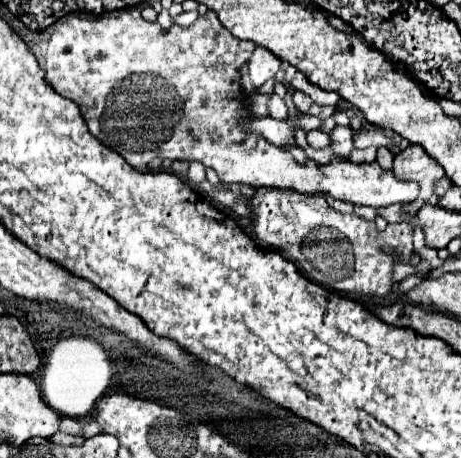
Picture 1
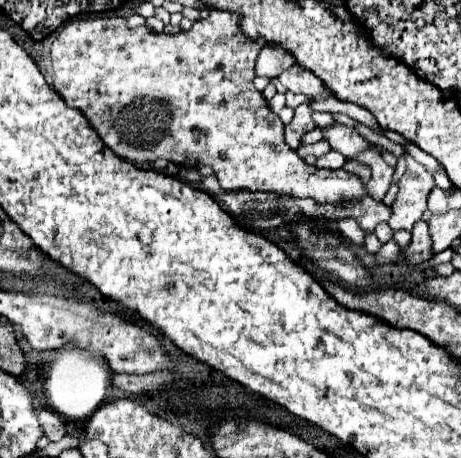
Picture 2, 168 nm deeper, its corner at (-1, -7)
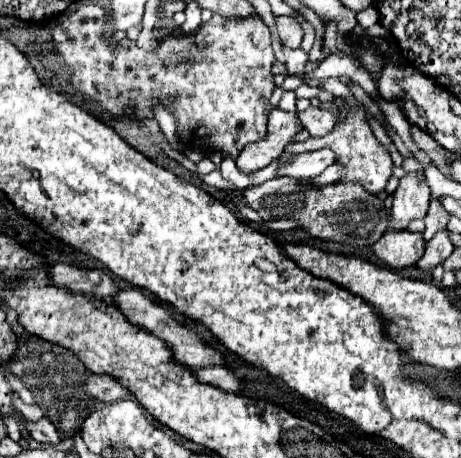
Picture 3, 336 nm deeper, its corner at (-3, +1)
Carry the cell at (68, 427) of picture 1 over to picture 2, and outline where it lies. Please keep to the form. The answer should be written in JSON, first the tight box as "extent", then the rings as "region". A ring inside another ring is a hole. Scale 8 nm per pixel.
{"extent":[38,408,66,442],"region":[[[38,408],[38,418],[42,420],[42,424],[44,424],[44,432],[46,432],[46,436],[48,436],[50,442],[58,442],[58,440],[66,434],[62,420],[60,420],[58,414],[54,414],[52,410]]]}

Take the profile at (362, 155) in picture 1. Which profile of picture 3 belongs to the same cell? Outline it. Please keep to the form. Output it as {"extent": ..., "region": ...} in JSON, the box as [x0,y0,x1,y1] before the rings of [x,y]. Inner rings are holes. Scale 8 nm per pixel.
{"extent":[308,163,342,187],"region":[[[334,163],[333,165],[326,168],[326,170],[322,172],[322,174],[314,178],[308,179],[308,181],[319,187],[336,183],[340,180],[341,171],[342,171],[342,166],[340,166],[337,163]]]}

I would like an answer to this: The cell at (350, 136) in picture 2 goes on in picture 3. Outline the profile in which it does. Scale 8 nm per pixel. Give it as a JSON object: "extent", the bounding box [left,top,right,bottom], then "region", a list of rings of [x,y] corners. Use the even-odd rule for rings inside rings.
{"extent":[298,106,336,136],"region":[[[314,106],[304,112],[298,112],[298,120],[302,128],[310,132],[310,136],[324,136],[336,126],[336,116],[332,116],[332,112],[324,112]]]}

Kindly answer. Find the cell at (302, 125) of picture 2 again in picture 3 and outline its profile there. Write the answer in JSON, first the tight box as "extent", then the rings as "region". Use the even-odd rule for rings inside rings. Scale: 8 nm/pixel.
{"extent":[236,110,300,174],"region":[[[274,110],[268,118],[266,136],[256,144],[248,144],[236,158],[238,170],[244,174],[250,174],[266,168],[272,160],[276,160],[284,152],[290,138],[300,130],[298,124],[300,122],[296,122],[296,114]]]}

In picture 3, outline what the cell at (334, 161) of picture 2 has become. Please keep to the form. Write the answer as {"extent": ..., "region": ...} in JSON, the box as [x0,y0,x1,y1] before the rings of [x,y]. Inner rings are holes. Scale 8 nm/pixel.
{"extent":[278,148,336,178],"region":[[[328,148],[298,154],[290,162],[280,162],[278,176],[292,176],[292,178],[312,178],[322,174],[330,164],[334,164],[336,156]]]}

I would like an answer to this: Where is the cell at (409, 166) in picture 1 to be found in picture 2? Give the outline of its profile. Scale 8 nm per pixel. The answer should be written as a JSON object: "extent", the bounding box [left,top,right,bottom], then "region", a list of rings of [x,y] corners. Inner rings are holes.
{"extent":[388,153,434,230],"region":[[[405,153],[406,172],[398,182],[398,194],[392,204],[392,218],[388,220],[392,230],[412,230],[414,222],[422,218],[426,210],[426,198],[434,188],[434,176],[426,166]]]}

